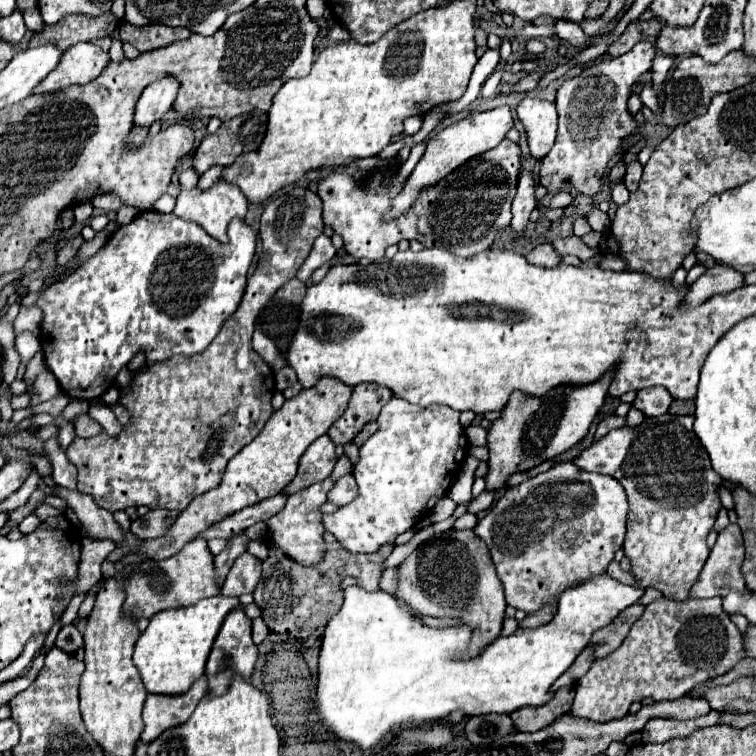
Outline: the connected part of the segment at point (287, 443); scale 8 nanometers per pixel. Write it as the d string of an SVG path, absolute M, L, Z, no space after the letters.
M321 378L315 386L303 388L297 396L285 400L285 404L271 414L263 430L249 442L239 454L235 454L229 464L227 472L223 476L223 482L219 488L213 488L211 492L205 492L203 496L195 498L189 508L185 508L175 524L169 528L169 532L155 540L145 540L143 544L143 560L163 560L173 554L177 554L191 538L195 538L199 532L203 532L213 522L219 522L221 518L257 504L265 498L271 498L279 494L297 474L299 458L305 454L305 450L311 446L313 440L323 436L329 426L345 412L347 402L351 396L351 388L339 382L336 378Z

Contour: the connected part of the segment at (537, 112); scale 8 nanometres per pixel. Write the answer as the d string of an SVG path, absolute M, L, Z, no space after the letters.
M525 98L517 106L517 116L525 126L531 154L541 160L543 156L547 156L547 152L553 148L555 142L555 132L557 132L555 102Z

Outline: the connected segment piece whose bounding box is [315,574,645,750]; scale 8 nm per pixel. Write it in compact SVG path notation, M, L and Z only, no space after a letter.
M609 574L591 576L577 588L569 588L559 596L557 612L551 622L539 628L519 626L511 636L497 636L475 658L457 658L465 654L471 642L471 628L467 626L425 626L419 616L403 608L399 600L383 590L367 592L361 586L347 586L343 590L345 602L337 614L325 626L321 650L319 650L319 680L315 692L315 714L335 738L369 750L385 736L395 736L397 728L415 728L419 724L431 724L447 718L451 712L461 710L465 716L479 714L511 714L523 706L541 706L551 700L553 676L561 676L577 654L585 648L591 634L607 626L621 610L639 602L645 590L623 584Z

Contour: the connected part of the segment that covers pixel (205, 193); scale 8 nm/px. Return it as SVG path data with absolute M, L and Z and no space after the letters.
M217 182L213 184L213 188L207 188L207 190L201 190L199 186L191 188L191 190L181 190L179 196L177 196L177 204L175 204L175 214L183 220L189 220L189 222L197 222L199 226L203 226L213 238L225 242L227 238L227 224L239 216L243 218L245 212L247 212L247 198L245 194L241 192L241 188L237 184L231 184L231 182Z

